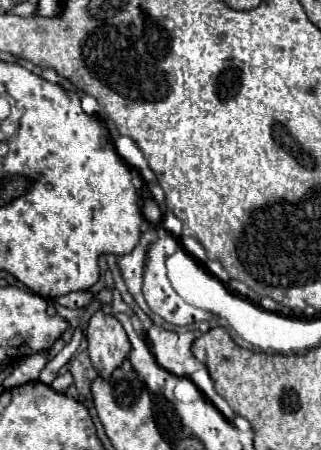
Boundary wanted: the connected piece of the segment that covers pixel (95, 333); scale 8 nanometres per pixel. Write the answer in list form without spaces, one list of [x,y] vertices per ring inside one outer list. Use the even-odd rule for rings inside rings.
[[[96,311],[94,317],[90,319],[86,339],[90,361],[98,375],[104,379],[108,379],[112,371],[120,367],[124,359],[128,359],[130,341],[124,327],[114,315]]]

